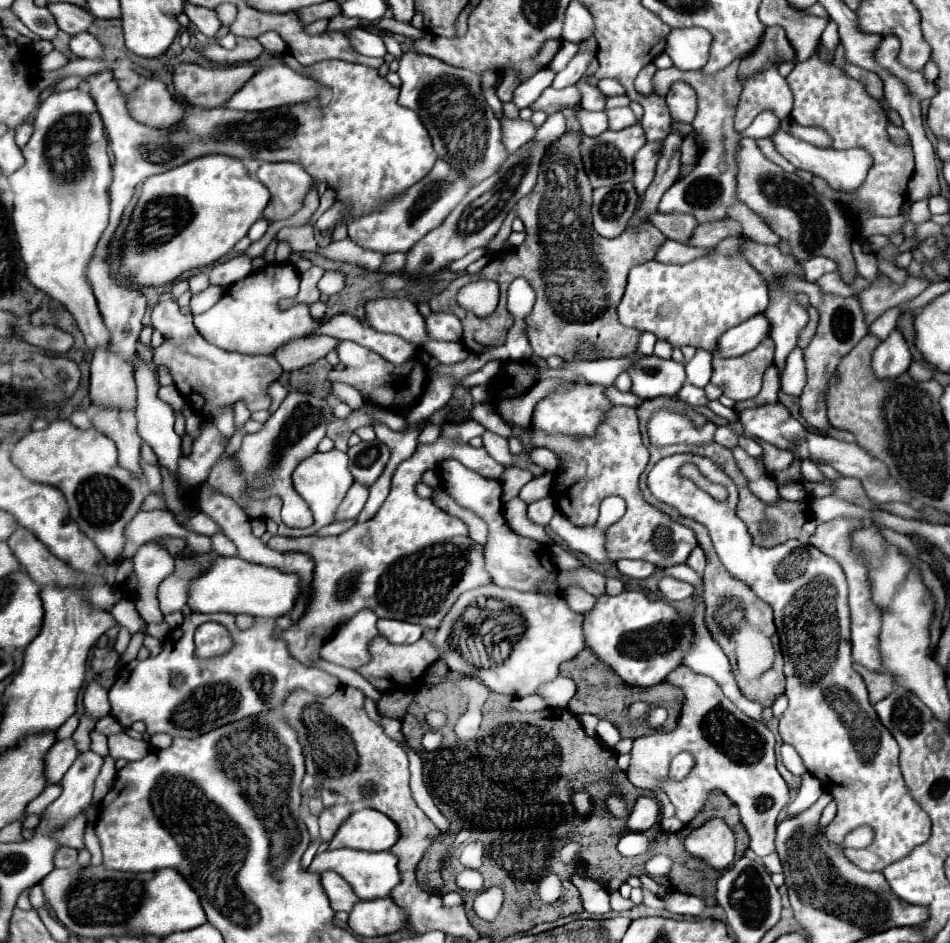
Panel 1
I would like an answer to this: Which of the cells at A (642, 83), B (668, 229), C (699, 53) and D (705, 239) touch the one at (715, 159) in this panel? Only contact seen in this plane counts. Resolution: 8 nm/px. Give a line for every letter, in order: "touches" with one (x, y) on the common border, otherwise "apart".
A: touches (651, 80)
B: touches (680, 213)
C: touches (685, 70)
D: touches (712, 221)

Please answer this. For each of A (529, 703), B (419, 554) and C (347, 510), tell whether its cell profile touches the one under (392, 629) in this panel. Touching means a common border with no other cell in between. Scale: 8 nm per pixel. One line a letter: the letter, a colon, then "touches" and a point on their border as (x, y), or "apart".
A: apart
B: touches (404, 620)
C: apart

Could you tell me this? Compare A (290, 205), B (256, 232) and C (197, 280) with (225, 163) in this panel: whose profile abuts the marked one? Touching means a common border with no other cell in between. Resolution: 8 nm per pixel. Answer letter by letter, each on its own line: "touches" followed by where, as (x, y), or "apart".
A: touches (268, 193)
B: touches (253, 224)
C: touches (196, 270)

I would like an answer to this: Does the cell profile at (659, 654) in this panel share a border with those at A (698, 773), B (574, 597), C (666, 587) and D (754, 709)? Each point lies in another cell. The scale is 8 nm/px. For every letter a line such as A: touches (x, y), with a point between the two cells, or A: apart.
A: touches (671, 671)
B: touches (592, 606)
C: touches (665, 598)
D: touches (691, 643)

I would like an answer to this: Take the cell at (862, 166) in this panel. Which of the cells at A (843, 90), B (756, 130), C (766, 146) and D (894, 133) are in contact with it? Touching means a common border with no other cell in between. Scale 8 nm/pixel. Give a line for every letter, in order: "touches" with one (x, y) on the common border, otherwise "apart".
A: touches (870, 157)
B: touches (773, 131)
C: touches (781, 154)
D: apart

